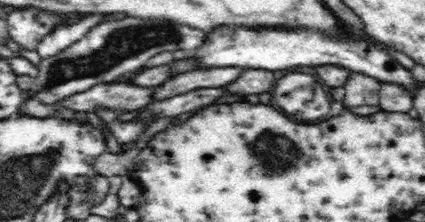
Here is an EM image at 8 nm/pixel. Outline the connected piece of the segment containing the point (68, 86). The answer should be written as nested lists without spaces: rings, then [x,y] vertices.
[[[126,17],[120,21],[104,21],[91,27],[90,31],[62,53],[43,59],[38,75],[33,79],[26,97],[34,97],[45,105],[52,105],[75,93],[85,93],[101,84],[113,84],[120,75],[134,73],[144,68],[152,57],[177,50],[196,49],[204,41],[204,31],[184,23],[168,19],[140,19]]]

